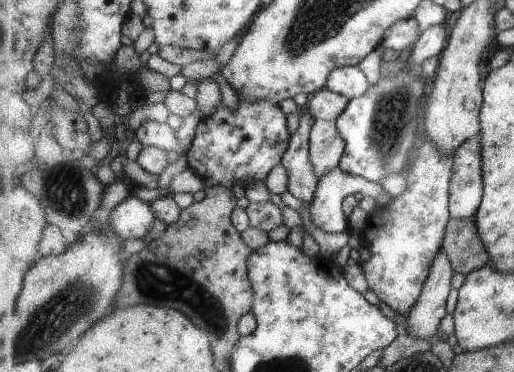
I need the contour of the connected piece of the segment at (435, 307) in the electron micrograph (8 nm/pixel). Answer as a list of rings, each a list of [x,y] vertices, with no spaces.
[[[440,248],[440,252],[432,262],[430,276],[424,284],[419,303],[410,312],[410,316],[406,317],[409,333],[412,336],[430,338],[440,330],[440,322],[447,315],[446,304],[455,273],[446,250]]]

